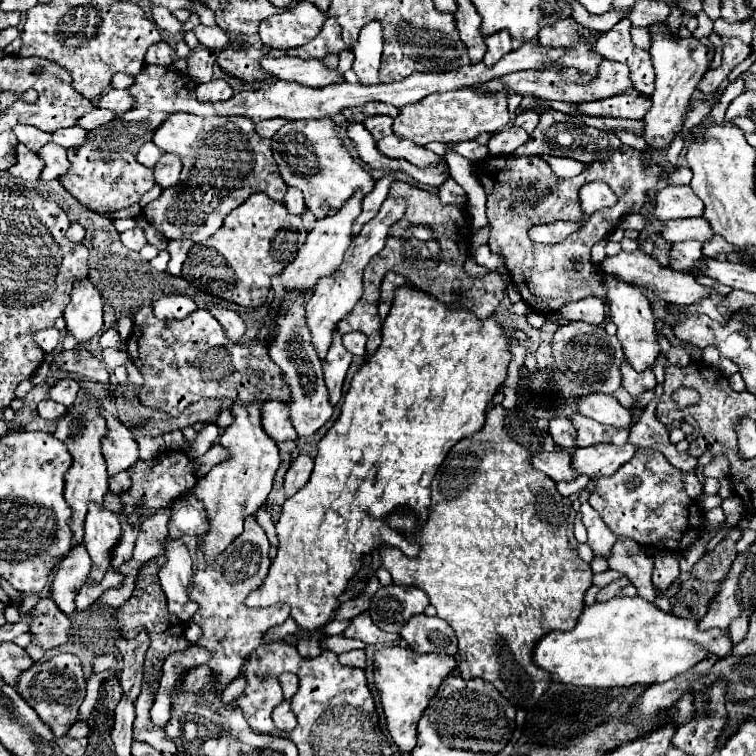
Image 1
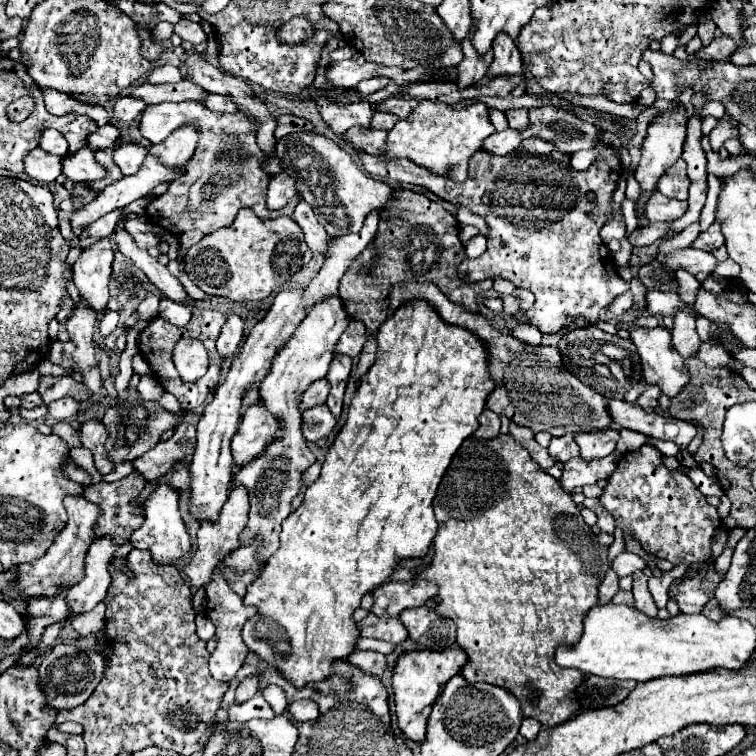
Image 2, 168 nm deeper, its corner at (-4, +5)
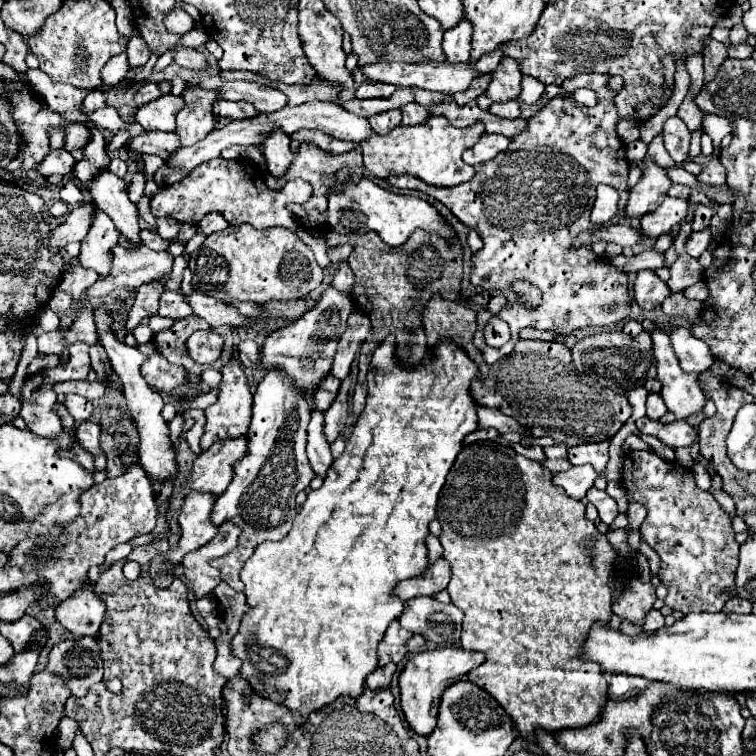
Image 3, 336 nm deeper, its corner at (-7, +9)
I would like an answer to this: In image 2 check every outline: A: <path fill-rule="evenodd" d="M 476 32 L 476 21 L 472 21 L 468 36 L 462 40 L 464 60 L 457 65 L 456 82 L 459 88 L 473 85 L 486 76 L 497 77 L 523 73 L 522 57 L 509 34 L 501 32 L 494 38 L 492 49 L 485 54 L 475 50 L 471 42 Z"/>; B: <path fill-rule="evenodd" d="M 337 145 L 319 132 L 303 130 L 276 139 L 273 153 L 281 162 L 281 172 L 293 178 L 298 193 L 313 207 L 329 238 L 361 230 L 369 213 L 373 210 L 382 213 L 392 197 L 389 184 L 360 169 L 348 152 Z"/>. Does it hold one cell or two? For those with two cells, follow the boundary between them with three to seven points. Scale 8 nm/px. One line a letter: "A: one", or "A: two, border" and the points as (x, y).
A: two, border (492, 49), (492, 59), (486, 69), (486, 75)
B: one

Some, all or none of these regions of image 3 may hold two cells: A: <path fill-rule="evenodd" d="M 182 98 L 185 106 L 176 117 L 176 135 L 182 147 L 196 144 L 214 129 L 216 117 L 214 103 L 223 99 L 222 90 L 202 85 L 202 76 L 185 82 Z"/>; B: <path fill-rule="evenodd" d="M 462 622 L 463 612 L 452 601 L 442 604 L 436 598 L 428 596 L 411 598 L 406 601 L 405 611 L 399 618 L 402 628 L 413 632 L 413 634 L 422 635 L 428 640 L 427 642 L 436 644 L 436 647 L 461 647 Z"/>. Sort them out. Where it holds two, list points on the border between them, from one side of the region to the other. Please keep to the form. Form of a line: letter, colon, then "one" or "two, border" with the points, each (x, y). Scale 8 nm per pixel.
A: one
B: one

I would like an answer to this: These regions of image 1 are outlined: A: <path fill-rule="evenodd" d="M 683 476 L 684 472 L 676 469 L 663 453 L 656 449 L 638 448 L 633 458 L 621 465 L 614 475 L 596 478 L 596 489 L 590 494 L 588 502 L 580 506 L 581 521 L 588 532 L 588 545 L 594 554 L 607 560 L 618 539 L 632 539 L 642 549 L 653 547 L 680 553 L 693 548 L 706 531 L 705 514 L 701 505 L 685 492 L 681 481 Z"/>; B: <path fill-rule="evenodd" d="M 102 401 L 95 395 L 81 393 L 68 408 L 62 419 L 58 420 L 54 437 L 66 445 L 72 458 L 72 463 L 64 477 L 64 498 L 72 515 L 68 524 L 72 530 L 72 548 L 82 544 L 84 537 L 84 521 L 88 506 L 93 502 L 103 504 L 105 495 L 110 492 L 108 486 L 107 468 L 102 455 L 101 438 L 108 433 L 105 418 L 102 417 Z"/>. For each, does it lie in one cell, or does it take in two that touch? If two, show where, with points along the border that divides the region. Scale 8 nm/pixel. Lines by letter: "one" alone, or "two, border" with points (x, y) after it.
A: two, border (588, 501), (604, 524), (618, 538)
B: one

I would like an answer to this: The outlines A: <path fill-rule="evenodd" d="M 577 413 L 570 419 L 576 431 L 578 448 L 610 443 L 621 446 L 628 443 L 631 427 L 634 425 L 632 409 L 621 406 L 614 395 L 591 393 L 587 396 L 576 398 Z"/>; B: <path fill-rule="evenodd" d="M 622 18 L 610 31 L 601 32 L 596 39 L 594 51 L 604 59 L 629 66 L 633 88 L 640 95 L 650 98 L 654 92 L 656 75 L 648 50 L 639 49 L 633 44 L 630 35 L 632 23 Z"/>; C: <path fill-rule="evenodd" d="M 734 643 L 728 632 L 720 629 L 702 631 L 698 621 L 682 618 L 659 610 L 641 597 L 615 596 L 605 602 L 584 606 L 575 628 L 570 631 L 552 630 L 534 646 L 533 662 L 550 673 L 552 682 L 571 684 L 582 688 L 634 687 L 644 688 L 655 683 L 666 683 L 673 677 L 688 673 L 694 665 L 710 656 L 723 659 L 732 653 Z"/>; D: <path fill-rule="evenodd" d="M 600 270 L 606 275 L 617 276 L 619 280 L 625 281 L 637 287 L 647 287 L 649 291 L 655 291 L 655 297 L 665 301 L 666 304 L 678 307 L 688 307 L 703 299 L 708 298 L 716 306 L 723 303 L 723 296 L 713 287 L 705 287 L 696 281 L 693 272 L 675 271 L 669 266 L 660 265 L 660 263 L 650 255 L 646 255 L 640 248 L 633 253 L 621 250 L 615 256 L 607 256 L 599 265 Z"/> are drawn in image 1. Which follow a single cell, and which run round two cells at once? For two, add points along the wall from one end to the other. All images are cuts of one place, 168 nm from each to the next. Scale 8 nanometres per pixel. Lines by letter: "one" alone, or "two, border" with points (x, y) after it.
A: two, border (577, 412), (610, 427), (618, 429), (627, 428), (629, 430)
B: one
C: one
D: one

